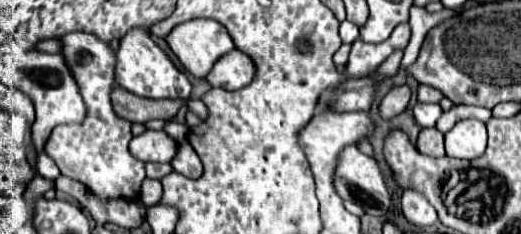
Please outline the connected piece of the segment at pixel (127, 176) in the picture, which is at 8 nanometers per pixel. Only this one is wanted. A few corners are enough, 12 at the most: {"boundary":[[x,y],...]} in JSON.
{"boundary":[[60,38],[86,104],[46,152],[98,200],[138,198],[144,162],[110,104],[116,52]]}

